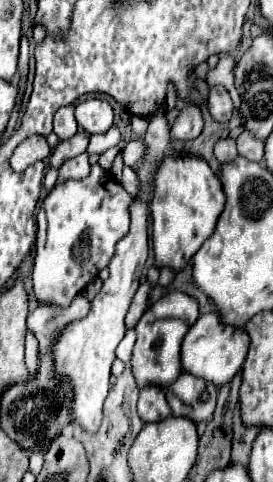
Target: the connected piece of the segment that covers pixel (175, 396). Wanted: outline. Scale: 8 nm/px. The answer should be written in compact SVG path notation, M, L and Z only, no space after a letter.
M182 373L166 389L168 405L176 417L188 417L192 421L210 421L216 407L218 387L202 377Z

